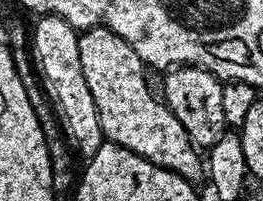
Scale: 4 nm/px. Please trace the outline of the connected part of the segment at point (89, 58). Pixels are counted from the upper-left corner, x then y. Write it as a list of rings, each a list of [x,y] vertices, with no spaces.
[[[86,29],[80,33],[78,55],[82,75],[86,75],[86,87],[90,87],[90,95],[94,95],[94,107],[105,138],[190,182],[199,182],[202,177],[201,154],[163,100],[156,101],[149,96],[143,79],[144,60],[136,54],[134,47],[109,29]]]

